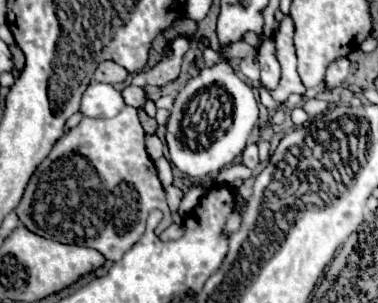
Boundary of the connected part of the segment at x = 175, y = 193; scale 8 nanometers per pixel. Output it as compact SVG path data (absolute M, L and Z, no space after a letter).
M168 186L168 188L166 188L166 198L168 198L168 206L170 206L170 210L172 210L172 212L176 212L176 210L178 210L182 196L184 196L184 194L182 194L182 190L178 190L176 186Z

